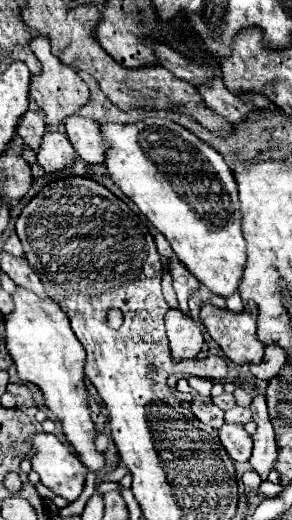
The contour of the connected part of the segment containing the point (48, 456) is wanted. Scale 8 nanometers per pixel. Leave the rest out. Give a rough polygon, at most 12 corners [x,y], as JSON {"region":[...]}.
{"region":[[36,433],[32,469],[68,503],[88,469],[56,435]]}

